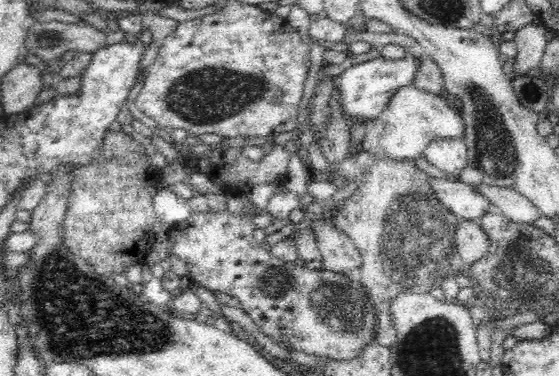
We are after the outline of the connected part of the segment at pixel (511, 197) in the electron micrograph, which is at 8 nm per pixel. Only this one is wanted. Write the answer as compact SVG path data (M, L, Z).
M484 184L476 185L476 189L493 204L494 209L514 222L532 225L541 216L538 208L515 190Z

